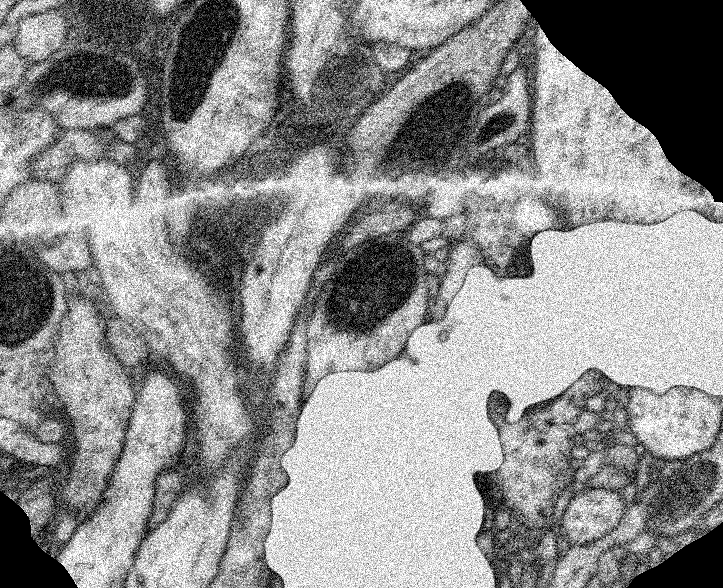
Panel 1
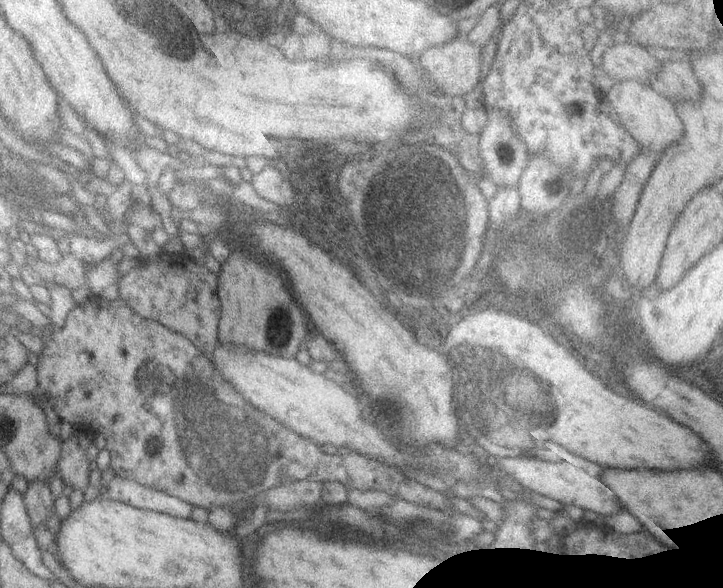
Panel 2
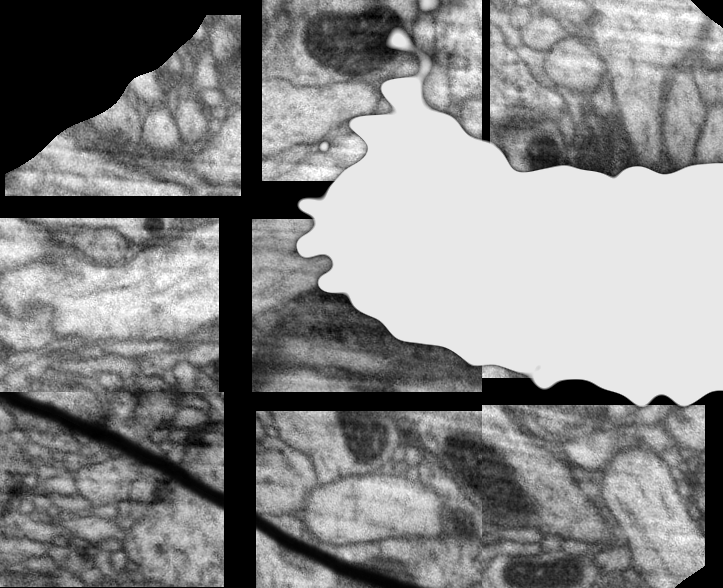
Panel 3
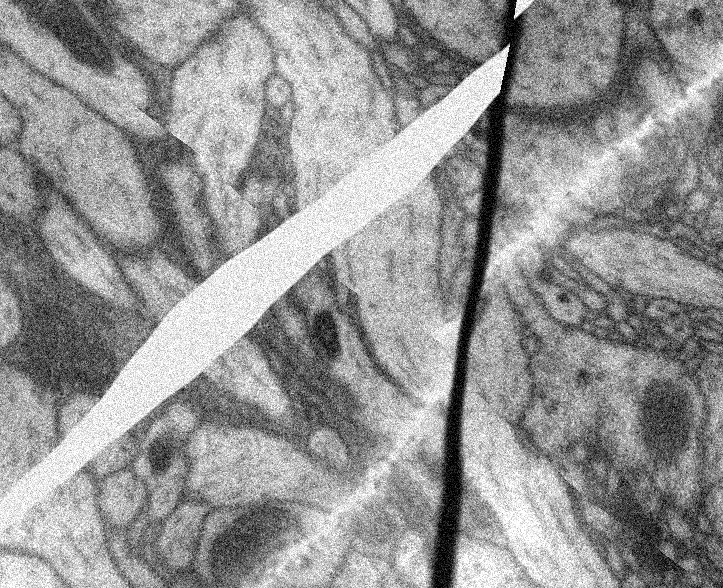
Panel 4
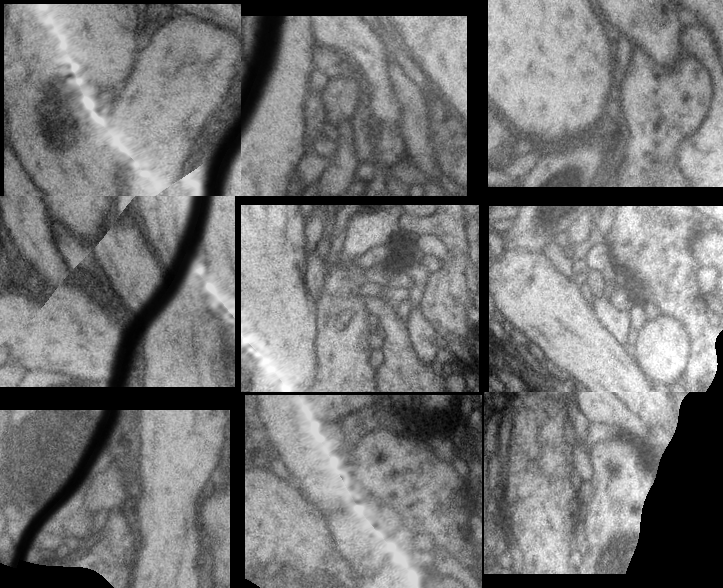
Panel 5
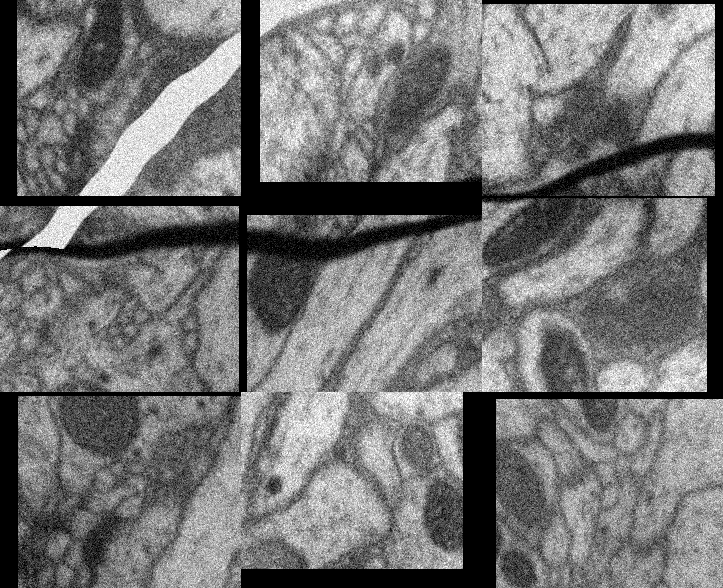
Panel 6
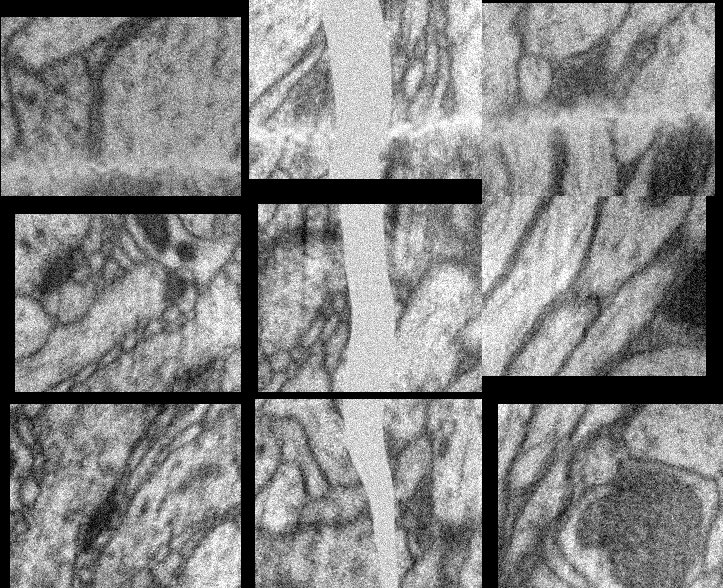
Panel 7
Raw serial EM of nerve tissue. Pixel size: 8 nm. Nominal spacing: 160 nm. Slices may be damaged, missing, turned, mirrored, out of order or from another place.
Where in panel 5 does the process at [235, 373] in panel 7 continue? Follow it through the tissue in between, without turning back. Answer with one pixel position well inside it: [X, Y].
[422, 335]

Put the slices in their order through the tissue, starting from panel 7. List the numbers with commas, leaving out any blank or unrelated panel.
7, 5, 4, 6, 1, 3, 2

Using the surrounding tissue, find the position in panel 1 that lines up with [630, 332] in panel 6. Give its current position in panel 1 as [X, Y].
[72, 6]

